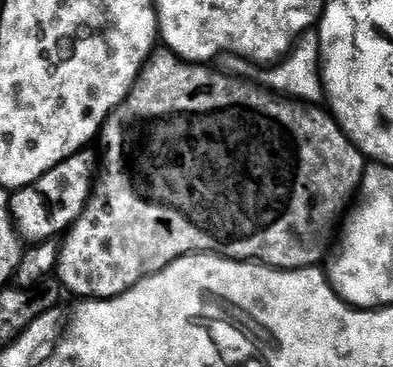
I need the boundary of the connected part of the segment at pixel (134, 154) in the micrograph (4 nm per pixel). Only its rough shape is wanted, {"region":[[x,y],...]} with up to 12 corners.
{"region":[[155,51],[57,253],[321,265],[367,157],[325,107]]}

